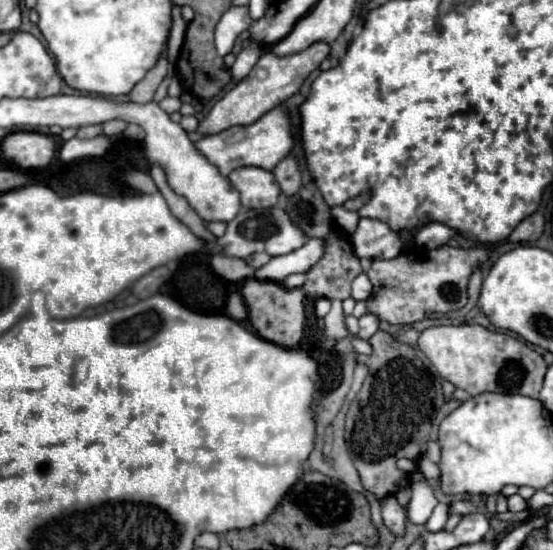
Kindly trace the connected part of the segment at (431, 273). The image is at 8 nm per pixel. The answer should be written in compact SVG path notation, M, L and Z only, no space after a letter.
M443 245L435 251L413 251L401 253L395 259L373 261L369 269L369 281L373 283L373 293L369 295L367 313L375 315L379 321L391 325L411 325L425 319L429 313L451 313L459 311L467 303L467 283L475 267L487 259L483 245L473 249L459 249Z

